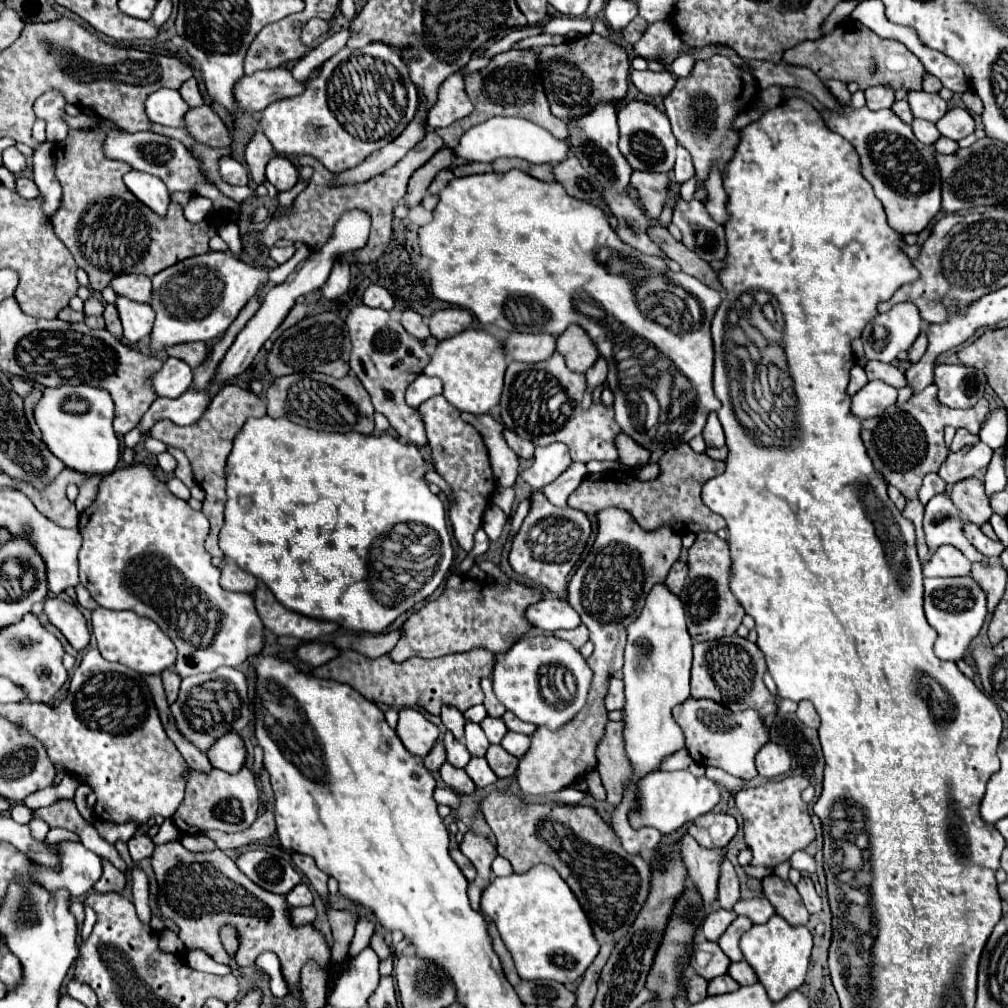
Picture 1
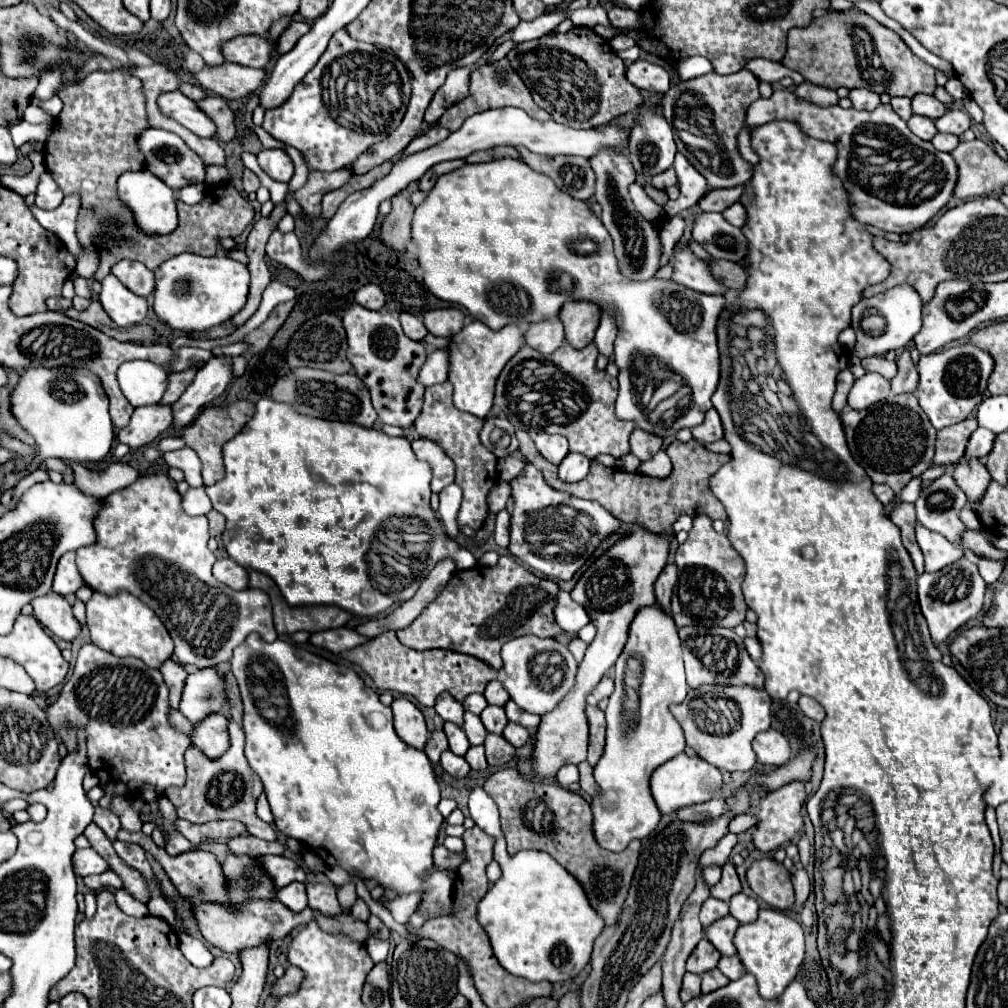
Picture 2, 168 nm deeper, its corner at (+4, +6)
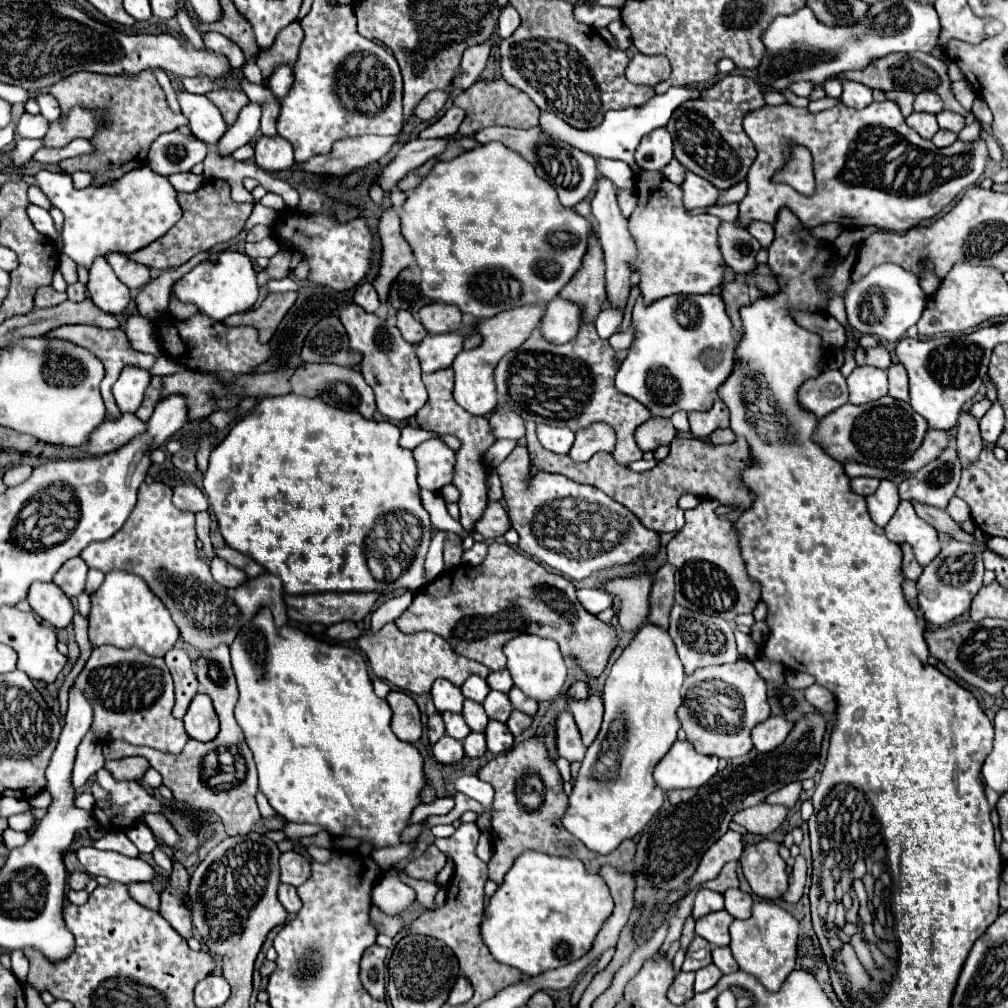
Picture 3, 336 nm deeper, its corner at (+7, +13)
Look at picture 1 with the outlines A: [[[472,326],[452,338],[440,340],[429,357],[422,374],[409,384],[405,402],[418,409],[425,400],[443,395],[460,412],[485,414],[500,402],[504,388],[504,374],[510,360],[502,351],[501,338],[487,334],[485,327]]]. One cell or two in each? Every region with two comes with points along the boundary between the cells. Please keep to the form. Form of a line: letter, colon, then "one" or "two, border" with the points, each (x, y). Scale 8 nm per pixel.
A: two, border (423, 373), (435, 376), (440, 380), (442, 394)

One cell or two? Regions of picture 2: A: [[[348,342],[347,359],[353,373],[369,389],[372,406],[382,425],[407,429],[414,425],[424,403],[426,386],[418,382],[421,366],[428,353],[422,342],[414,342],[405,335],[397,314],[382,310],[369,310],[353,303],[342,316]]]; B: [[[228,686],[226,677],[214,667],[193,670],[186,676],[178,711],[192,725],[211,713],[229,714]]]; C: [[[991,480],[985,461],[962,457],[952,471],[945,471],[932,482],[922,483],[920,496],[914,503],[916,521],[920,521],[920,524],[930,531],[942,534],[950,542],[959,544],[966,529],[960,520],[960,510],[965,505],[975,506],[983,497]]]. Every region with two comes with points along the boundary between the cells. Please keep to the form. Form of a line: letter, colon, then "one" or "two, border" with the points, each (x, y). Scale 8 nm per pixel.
A: one
B: one
C: two, border (952, 471), (952, 477), (966, 496), (969, 504)

